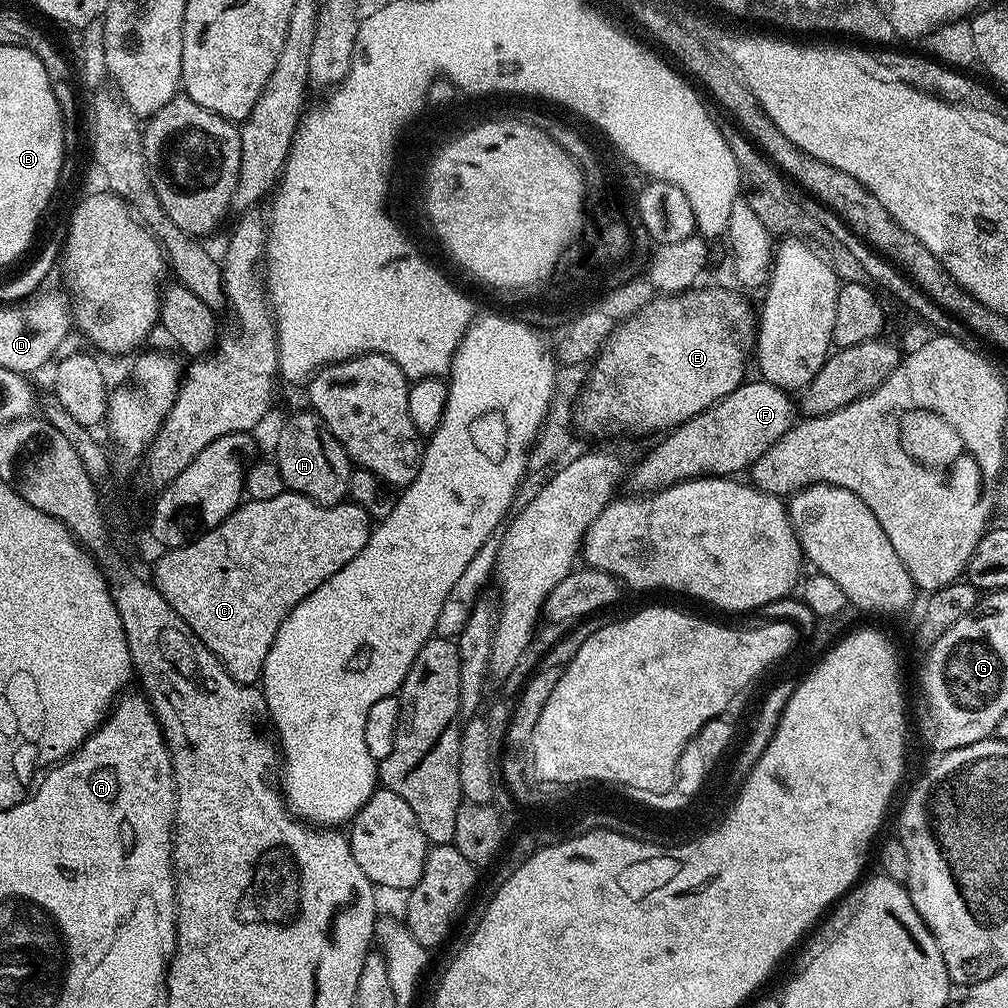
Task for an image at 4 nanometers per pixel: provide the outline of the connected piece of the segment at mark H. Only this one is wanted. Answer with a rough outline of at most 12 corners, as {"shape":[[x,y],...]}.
{"shape":[[318,413],[276,436],[281,485],[345,503],[354,465]]}

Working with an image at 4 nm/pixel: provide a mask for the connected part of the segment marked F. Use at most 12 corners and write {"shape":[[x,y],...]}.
{"shape":[[763,378],[671,429],[631,469],[640,494],[732,478],[792,428]]}

